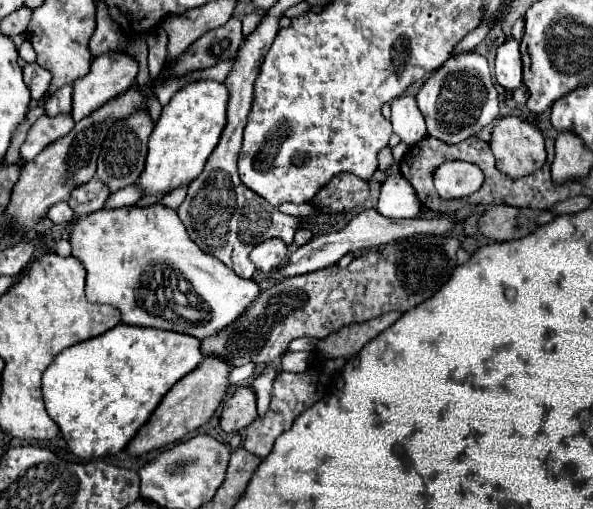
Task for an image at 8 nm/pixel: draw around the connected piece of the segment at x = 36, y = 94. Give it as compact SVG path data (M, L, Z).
M26 64L24 66L24 82L30 88L30 96L32 100L40 100L46 92L46 88L50 86L52 74L44 68L40 68L38 64Z

